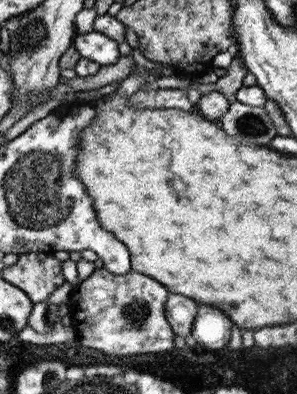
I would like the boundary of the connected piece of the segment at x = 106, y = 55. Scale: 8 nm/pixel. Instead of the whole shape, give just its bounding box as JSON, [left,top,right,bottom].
[74,31,120,66]

